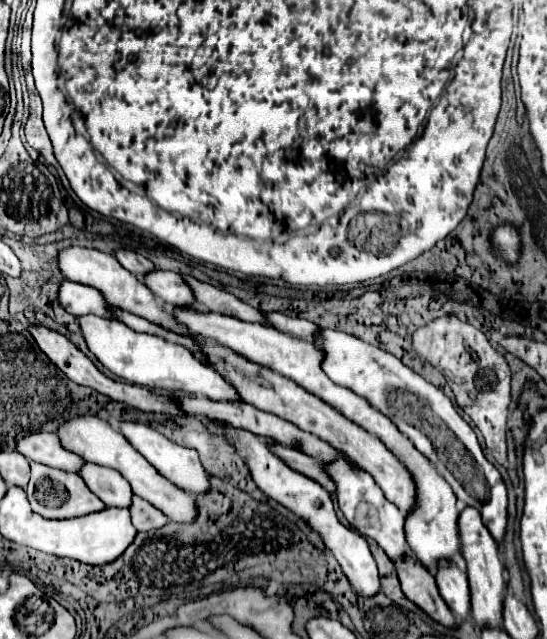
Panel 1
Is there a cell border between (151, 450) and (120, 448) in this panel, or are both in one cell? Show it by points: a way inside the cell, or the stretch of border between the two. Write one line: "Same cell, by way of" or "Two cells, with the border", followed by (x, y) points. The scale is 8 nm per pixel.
Two cells, with the border (120, 430), (125, 439), (159, 473), (162, 473), (165, 479), (168, 479), (179, 489), (184, 489), (196, 496)

